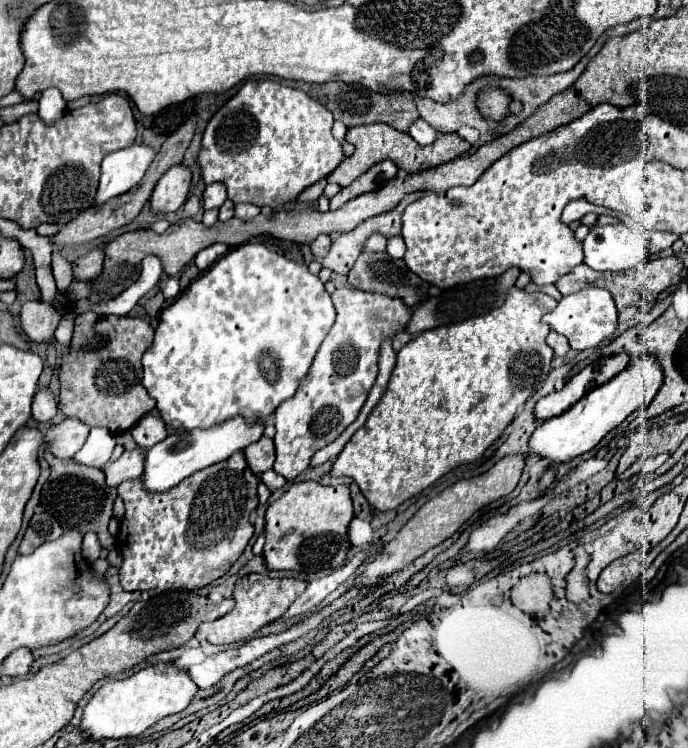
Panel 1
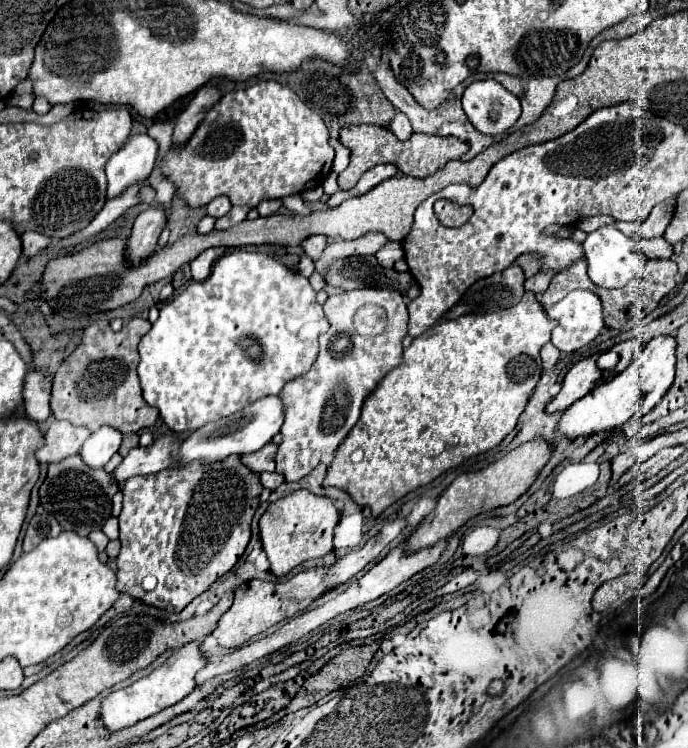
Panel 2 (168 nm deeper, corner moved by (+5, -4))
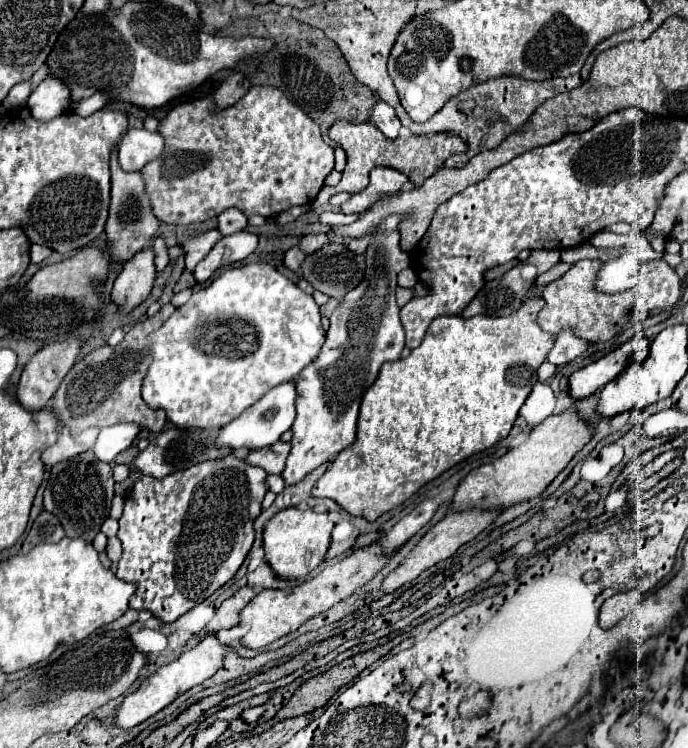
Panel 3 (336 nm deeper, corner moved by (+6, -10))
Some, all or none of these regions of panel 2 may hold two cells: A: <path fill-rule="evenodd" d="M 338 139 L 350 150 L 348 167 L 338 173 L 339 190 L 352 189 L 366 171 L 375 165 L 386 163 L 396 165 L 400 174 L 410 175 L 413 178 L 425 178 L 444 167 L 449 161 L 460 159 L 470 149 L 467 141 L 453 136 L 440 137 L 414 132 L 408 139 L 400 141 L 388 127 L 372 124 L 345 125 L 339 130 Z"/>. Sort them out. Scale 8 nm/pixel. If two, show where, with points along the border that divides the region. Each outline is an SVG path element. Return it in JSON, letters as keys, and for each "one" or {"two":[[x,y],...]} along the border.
{"A":"one"}

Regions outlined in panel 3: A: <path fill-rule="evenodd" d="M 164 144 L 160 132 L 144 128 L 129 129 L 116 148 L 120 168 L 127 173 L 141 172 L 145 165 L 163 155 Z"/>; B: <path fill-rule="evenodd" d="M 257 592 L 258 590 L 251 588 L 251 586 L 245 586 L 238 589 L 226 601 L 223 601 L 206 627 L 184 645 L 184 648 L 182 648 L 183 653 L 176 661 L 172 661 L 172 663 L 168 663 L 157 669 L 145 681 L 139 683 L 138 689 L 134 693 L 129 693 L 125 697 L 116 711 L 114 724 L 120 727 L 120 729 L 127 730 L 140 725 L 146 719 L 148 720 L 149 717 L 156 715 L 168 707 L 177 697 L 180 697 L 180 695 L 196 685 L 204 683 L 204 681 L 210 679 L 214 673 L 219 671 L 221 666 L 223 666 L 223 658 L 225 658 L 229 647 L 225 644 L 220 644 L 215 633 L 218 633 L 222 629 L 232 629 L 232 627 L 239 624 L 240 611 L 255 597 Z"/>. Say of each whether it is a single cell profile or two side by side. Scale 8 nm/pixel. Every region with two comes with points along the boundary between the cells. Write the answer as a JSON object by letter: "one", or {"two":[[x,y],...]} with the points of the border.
{"A":"one","B":{"two":[[214,634],[206,634],[183,652]]}}

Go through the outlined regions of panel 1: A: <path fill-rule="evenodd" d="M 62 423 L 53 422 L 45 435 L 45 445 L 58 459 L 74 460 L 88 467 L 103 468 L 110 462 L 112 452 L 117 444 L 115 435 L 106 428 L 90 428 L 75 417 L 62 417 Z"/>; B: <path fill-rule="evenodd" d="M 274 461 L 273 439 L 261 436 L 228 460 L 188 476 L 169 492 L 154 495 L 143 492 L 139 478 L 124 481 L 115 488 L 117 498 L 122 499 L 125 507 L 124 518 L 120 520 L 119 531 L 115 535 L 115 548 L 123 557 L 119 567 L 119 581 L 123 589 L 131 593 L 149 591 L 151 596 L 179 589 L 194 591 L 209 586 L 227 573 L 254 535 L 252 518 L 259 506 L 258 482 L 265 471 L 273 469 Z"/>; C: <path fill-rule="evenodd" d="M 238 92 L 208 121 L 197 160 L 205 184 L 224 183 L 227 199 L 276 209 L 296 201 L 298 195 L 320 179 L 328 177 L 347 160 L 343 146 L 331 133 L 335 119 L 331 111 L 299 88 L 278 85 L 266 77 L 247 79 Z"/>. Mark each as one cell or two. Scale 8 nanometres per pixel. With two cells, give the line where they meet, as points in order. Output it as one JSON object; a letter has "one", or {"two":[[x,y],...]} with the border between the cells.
{"A":{"two":[[91,428],[82,446],[73,455],[73,459]]},"B":{"two":[[243,451],[247,466],[259,478]]},"C":"one"}

